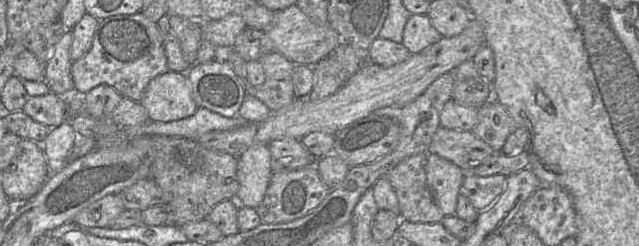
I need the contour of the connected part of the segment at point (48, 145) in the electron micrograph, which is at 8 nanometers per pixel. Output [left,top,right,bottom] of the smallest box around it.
[41,120,77,173]

